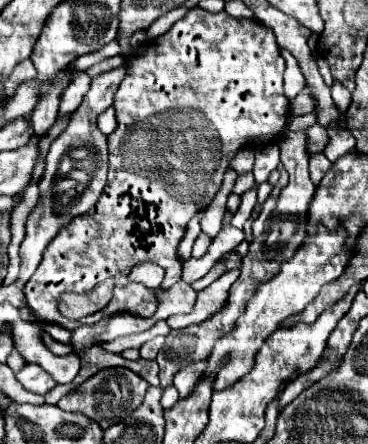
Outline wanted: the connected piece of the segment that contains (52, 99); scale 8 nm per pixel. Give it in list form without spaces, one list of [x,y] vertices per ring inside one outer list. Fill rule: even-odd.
[[[62,75],[62,77],[58,79],[58,85],[56,85],[48,95],[44,95],[44,97],[40,99],[40,103],[36,105],[36,109],[32,111],[30,123],[32,123],[32,129],[34,129],[34,135],[36,135],[36,137],[44,135],[44,133],[54,125],[56,115],[58,115],[60,95],[62,95],[62,91],[64,91],[64,87],[66,87],[66,81],[68,81],[68,79]]]

